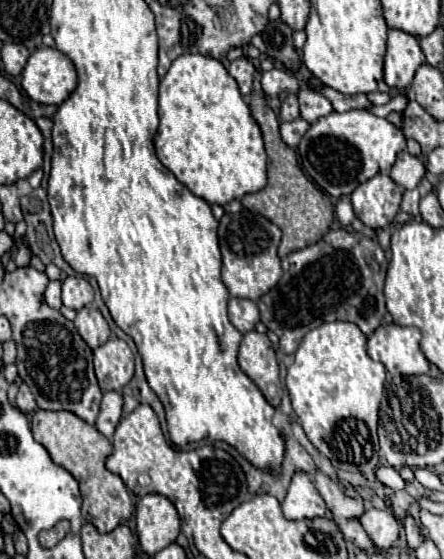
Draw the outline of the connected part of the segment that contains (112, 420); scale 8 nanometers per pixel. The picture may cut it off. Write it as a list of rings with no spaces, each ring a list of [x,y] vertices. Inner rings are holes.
[[[107,391],[107,393],[103,395],[101,413],[99,413],[99,417],[97,417],[95,427],[97,427],[107,439],[111,439],[113,433],[115,433],[115,427],[117,427],[119,421],[121,421],[121,415],[123,415],[123,395],[117,393],[117,391]]]

